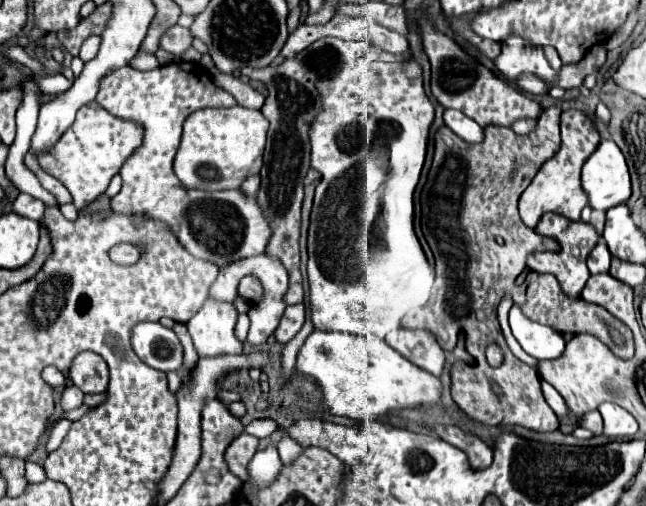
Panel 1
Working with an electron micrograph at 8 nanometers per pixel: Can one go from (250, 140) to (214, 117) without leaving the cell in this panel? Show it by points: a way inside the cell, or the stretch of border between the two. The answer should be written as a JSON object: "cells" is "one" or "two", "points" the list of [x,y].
{"cells":"one","points":[[230,130]]}

